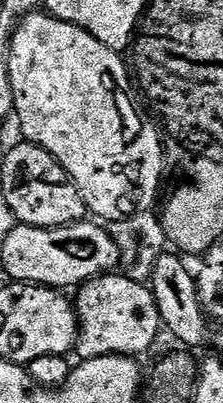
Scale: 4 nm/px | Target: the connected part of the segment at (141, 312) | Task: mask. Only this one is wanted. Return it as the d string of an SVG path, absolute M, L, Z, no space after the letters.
M110 272L92 278L90 282L82 282L76 294L78 332L75 354L78 354L78 359L112 354L142 356L156 344L157 337L163 334L159 308L146 283L131 280L120 272Z

